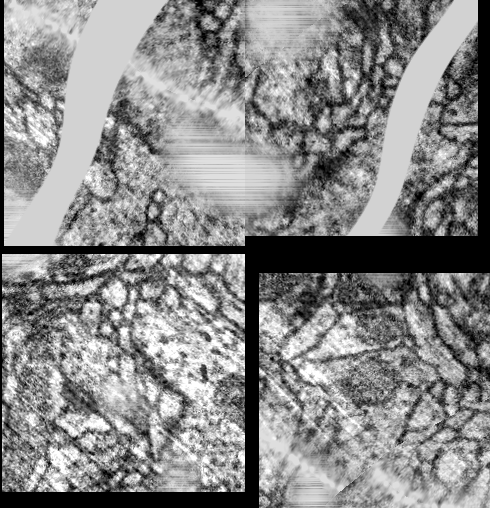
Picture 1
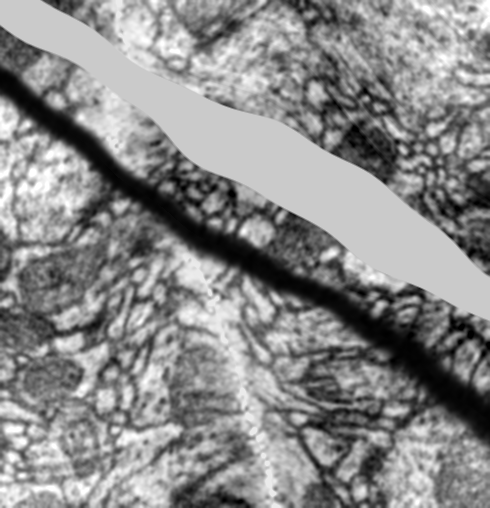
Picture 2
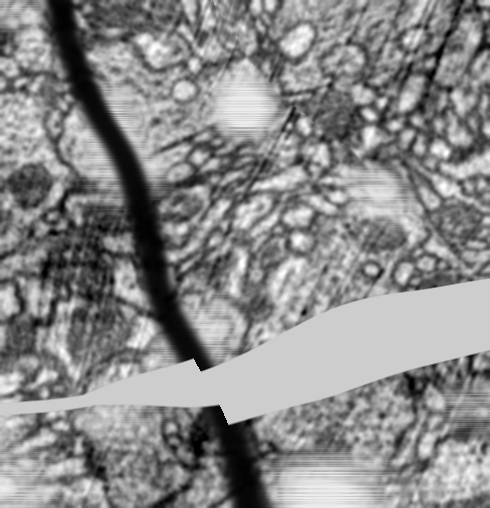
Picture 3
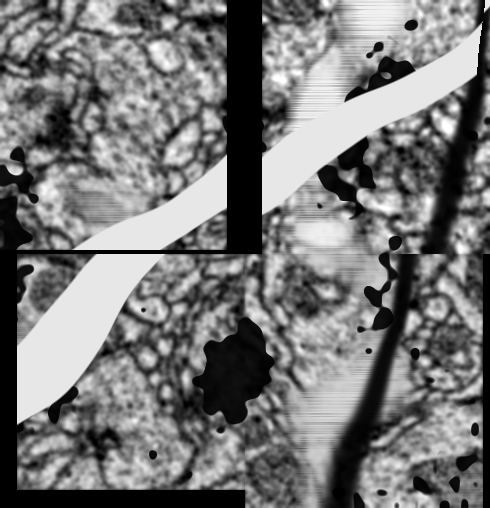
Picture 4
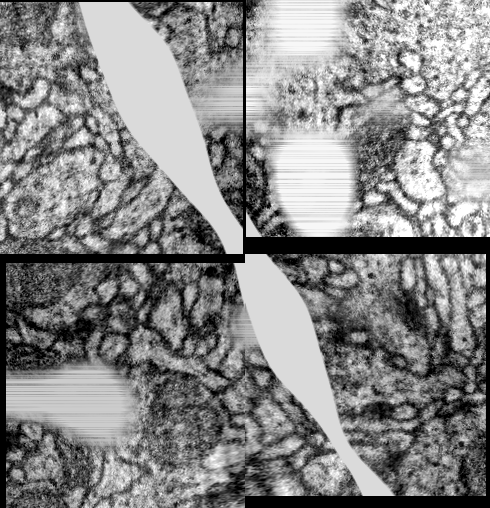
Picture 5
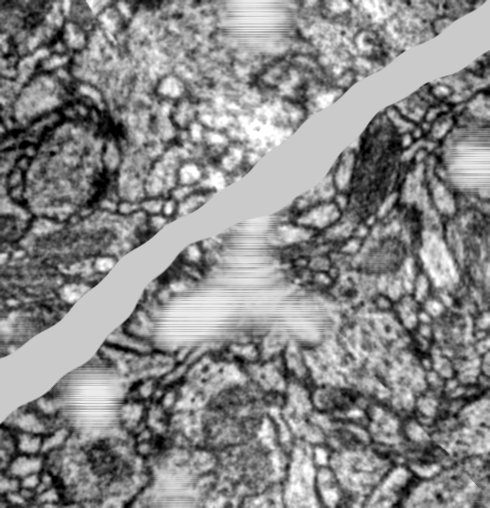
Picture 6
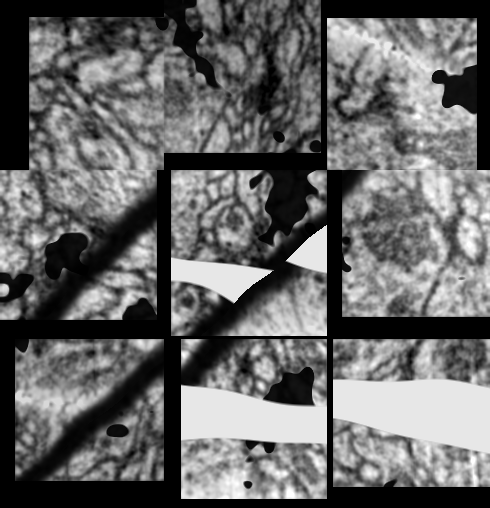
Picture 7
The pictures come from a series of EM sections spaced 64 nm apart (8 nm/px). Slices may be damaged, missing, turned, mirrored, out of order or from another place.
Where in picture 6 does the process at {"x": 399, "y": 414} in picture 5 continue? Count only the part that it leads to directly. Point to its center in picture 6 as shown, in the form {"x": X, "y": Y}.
{"x": 424, "y": 470}

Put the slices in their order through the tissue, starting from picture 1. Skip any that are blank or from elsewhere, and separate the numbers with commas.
1, 7, 4, 3, 6, 2, 5

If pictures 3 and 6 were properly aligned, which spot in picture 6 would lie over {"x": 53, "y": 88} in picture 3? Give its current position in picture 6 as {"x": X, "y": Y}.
{"x": 5, "y": 143}

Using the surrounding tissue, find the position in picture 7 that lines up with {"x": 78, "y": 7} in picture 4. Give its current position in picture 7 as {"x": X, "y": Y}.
{"x": 157, "y": 59}

